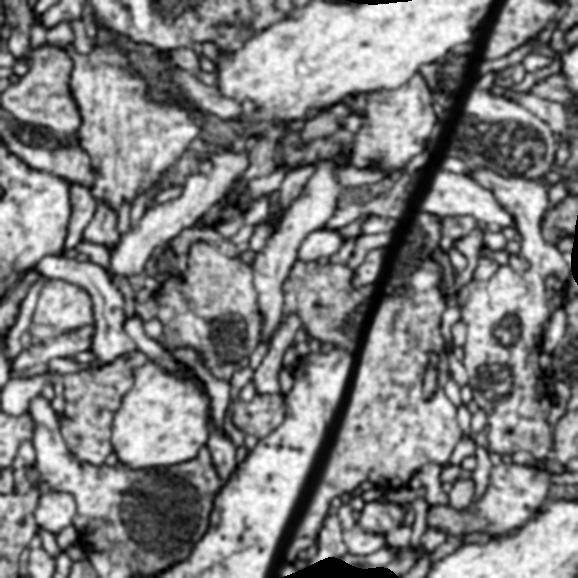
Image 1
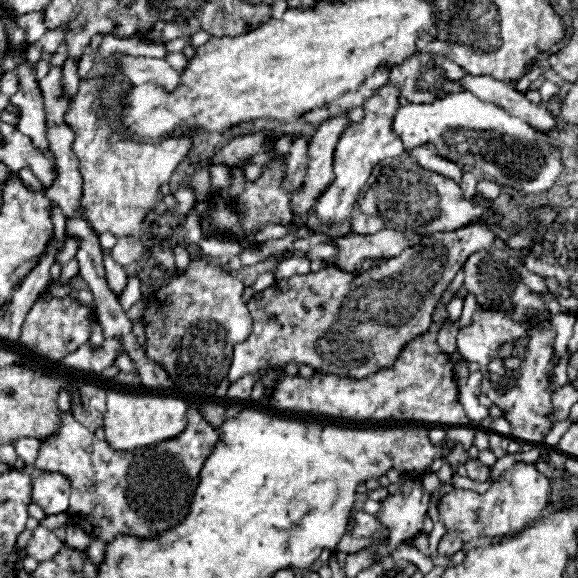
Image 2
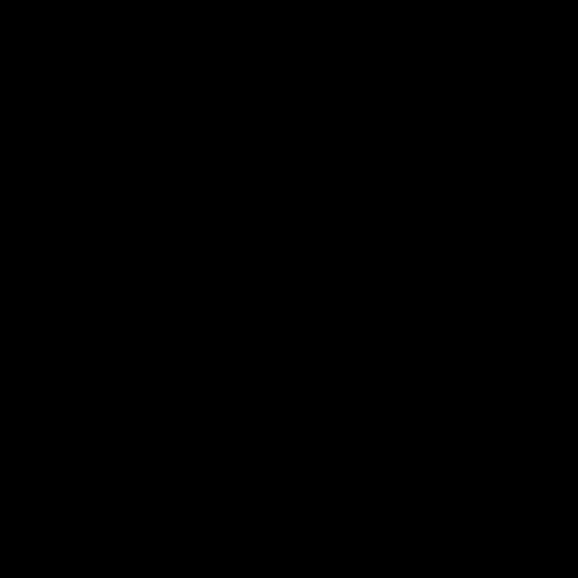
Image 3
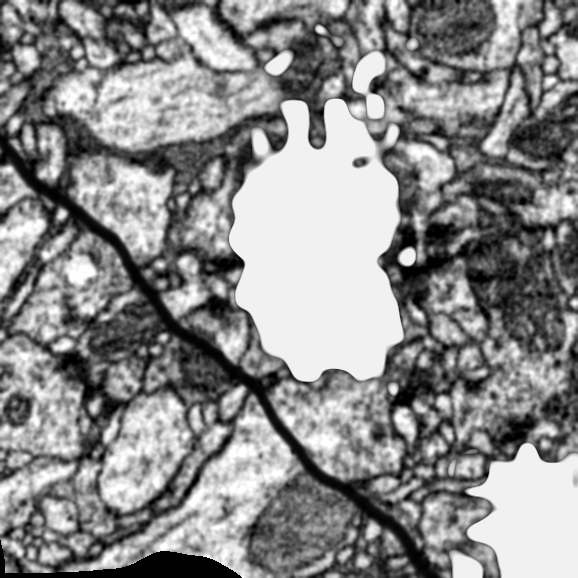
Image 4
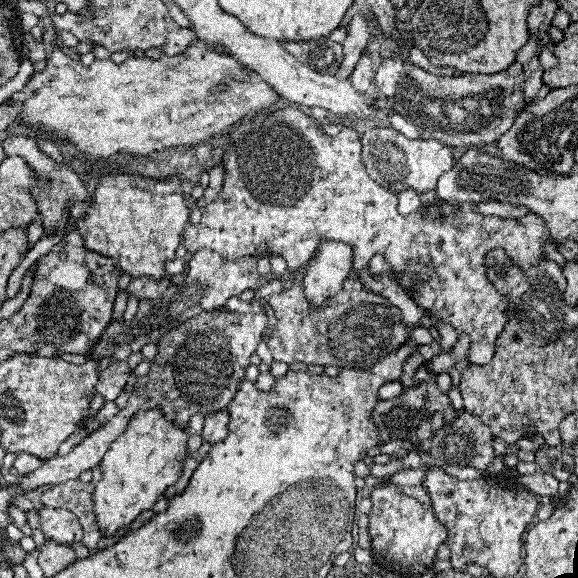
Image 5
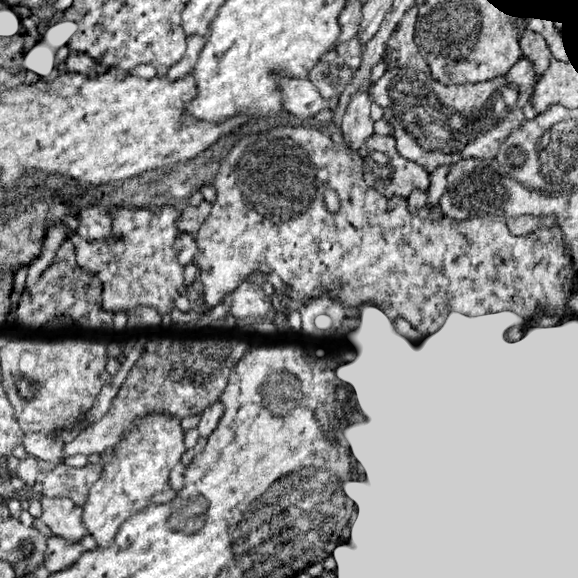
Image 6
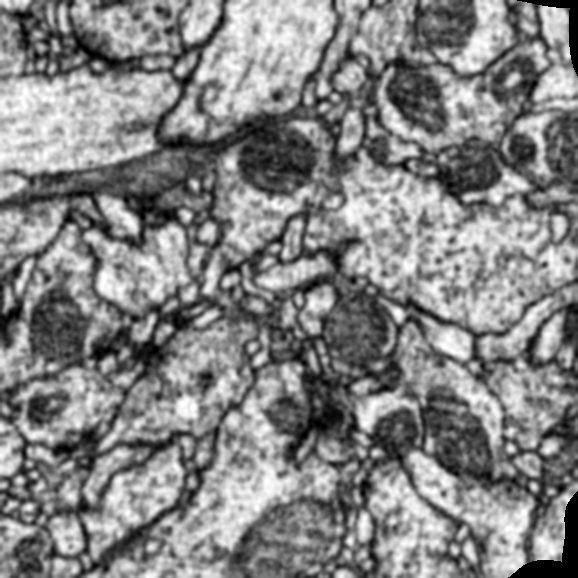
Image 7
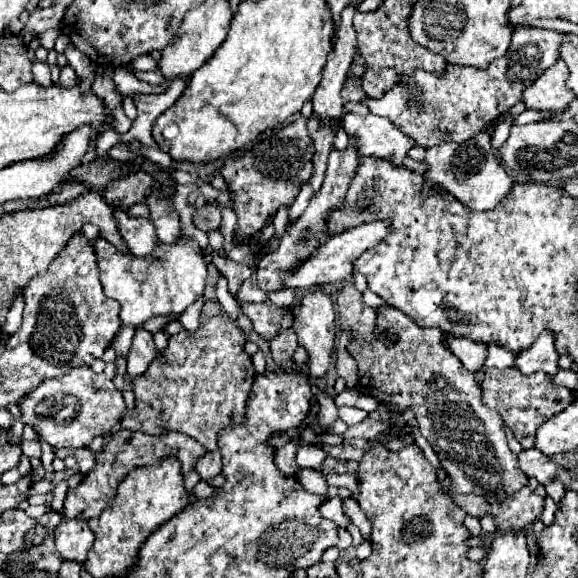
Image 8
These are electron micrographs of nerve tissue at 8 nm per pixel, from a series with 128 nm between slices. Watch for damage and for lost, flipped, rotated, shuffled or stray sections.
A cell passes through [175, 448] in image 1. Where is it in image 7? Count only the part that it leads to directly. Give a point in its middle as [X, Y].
[136, 498]

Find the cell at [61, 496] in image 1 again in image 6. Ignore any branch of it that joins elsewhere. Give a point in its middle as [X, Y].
[65, 518]

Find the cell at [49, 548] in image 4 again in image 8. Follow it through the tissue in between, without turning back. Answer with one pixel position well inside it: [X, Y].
[70, 573]

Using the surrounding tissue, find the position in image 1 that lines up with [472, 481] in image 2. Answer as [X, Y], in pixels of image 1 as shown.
[458, 486]

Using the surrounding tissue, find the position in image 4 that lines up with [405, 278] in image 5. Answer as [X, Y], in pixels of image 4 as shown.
[398, 285]

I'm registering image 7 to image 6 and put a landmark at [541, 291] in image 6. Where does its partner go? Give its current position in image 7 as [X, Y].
[542, 266]

